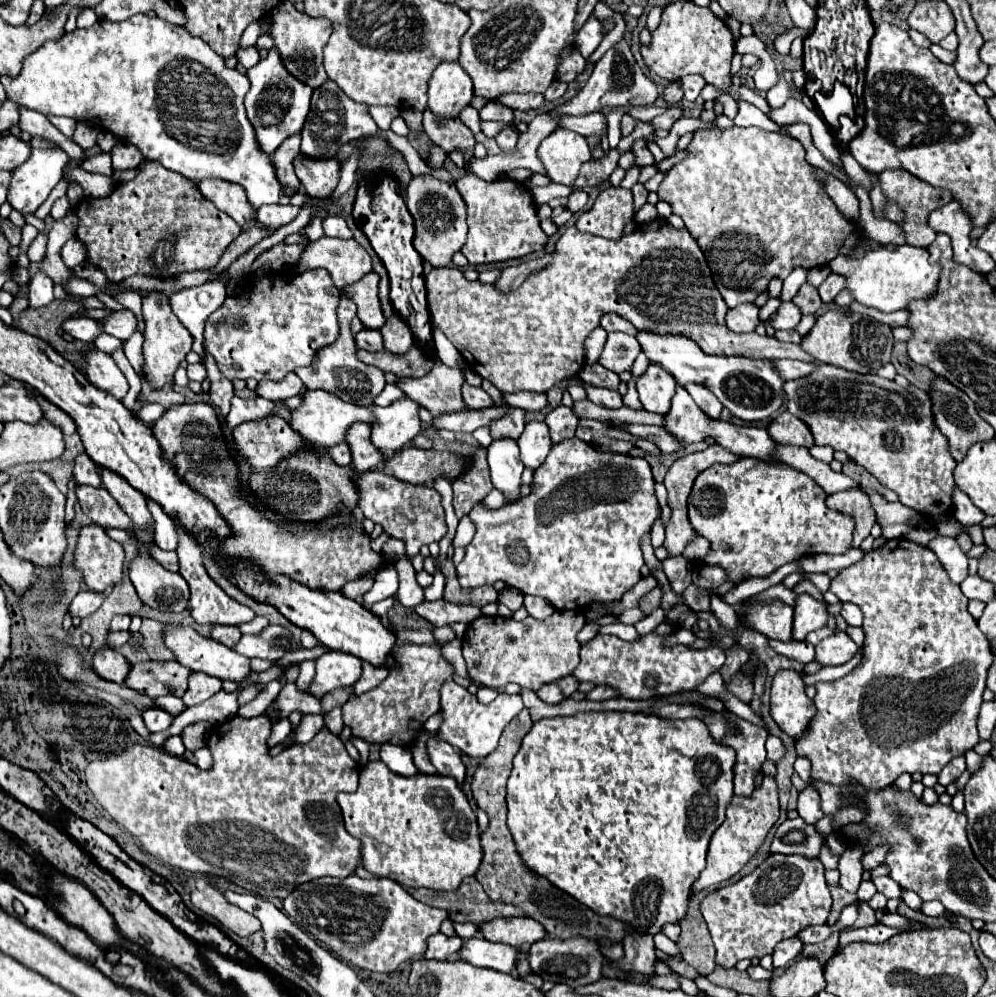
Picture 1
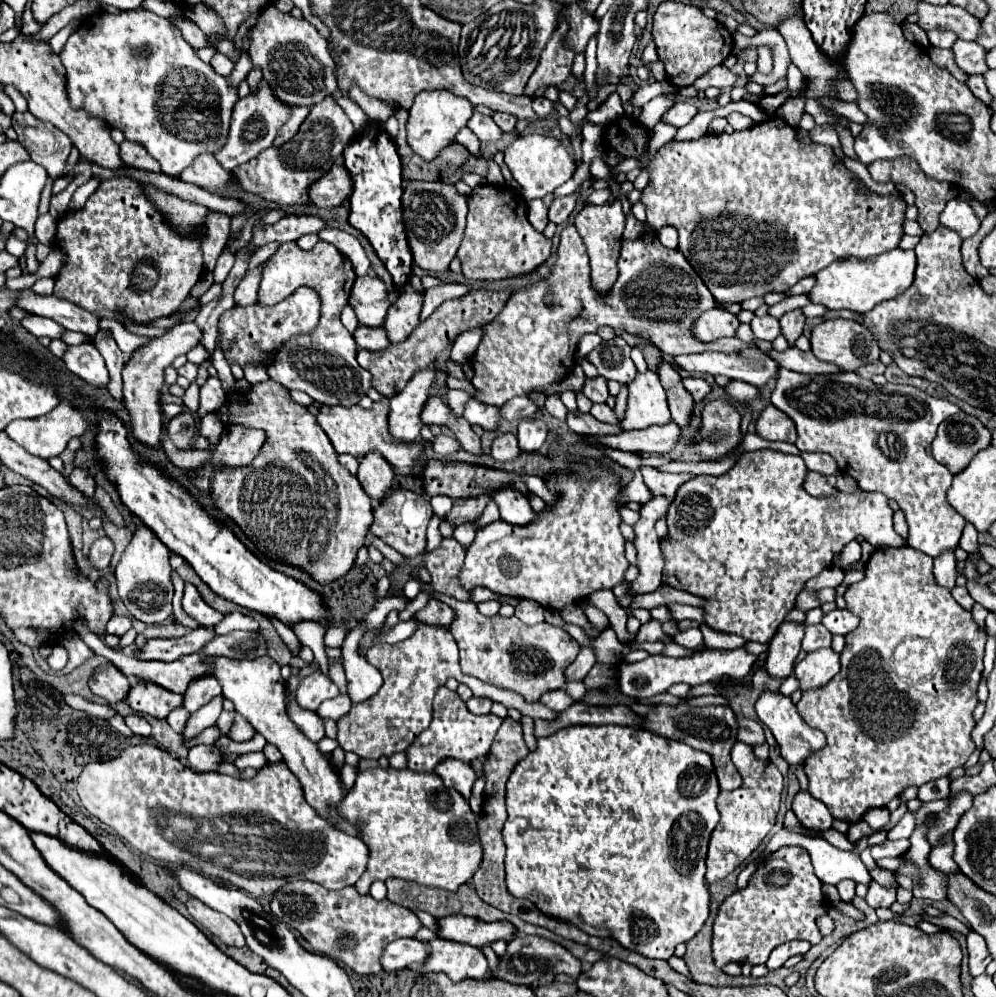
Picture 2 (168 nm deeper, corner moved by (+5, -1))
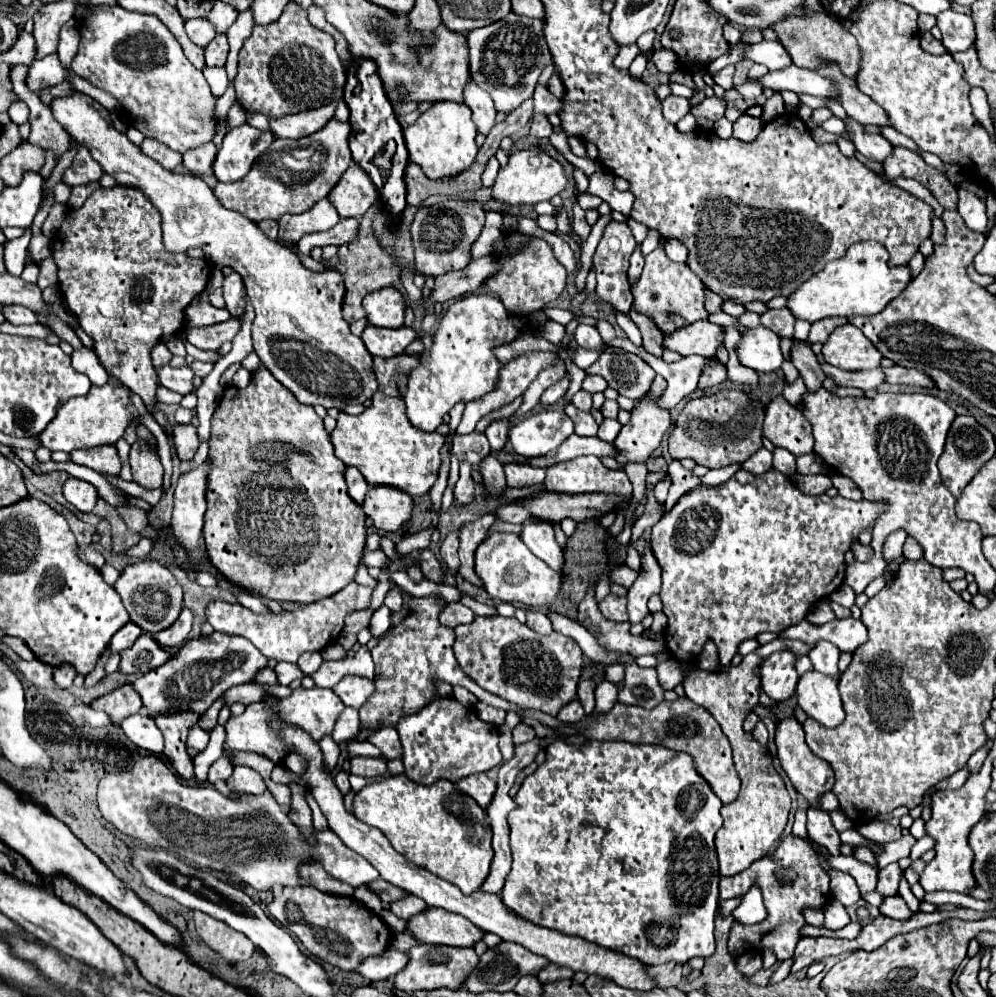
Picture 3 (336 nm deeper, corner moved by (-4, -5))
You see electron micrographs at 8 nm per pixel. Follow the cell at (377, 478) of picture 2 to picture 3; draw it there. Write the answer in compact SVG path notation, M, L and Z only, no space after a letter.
M371 486L363 502L367 518L385 532L395 532L409 522L411 508L411 496L403 494L403 490L395 490L395 486Z

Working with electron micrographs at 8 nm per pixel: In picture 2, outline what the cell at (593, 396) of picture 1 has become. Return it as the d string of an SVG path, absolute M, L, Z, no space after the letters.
M594 404L592 410L590 410L590 414L592 414L596 420L606 422L606 424L616 424L616 422L618 422L614 410L608 408L608 404Z

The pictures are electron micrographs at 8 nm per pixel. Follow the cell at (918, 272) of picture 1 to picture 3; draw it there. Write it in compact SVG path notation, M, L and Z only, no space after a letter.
M871 240L853 244L847 254L835 262L829 262L815 278L809 278L797 292L789 296L787 308L795 318L809 322L825 316L873 316L879 314L893 298L897 298L913 280L909 266L887 264L887 250Z

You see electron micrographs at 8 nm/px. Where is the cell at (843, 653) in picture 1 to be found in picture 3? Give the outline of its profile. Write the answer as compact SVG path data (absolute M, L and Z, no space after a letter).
M809 670L799 678L797 684L797 704L807 712L807 716L831 728L841 724L845 718L837 682L839 676L827 678L827 674Z

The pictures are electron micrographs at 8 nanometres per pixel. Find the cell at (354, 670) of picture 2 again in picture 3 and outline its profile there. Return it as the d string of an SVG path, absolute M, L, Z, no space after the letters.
M345 676L337 686L333 686L333 692L343 700L343 704L361 708L375 692L375 682L363 676Z

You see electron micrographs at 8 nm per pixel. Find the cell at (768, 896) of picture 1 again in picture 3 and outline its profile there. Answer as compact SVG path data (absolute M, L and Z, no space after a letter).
M795 836L783 838L777 850L773 852L773 856L757 860L755 864L751 864L747 870L743 870L737 876L721 878L719 882L720 900L742 897L749 891L751 884L759 884L763 890L763 900L767 908L767 918L759 924L743 926L739 922L733 922L733 928L729 932L729 944L727 944L731 956L739 956L749 950L757 950L757 952L771 950L779 962L791 958L797 942L803 938L801 930L807 926L803 918L803 910L805 908L819 910L831 898L827 878L829 876L819 866L817 852L805 840L795 838Z

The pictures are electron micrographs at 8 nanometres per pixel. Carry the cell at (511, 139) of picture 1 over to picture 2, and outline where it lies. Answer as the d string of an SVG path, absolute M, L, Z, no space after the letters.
M474 110L474 116L468 120L468 128L480 138L480 142L490 142L490 140L502 138L502 130L494 124L494 120L476 110Z

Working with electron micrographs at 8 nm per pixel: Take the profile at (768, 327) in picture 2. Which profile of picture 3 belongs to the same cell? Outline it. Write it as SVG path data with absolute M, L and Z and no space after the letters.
M765 326L749 330L737 344L737 356L747 368L757 372L775 372L783 362L781 336Z

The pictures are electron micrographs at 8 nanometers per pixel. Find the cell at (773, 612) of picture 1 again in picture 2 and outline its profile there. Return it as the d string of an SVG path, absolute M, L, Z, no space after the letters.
M756 450L746 452L724 476L694 476L682 484L668 508L668 536L662 540L662 584L704 598L704 622L708 628L738 634L746 640L770 642L786 614L794 608L804 584L832 566L834 556L856 536L864 536L876 548L900 548L906 544L894 532L892 508L882 492L834 492L828 498L814 498L802 490L806 466L800 456Z

